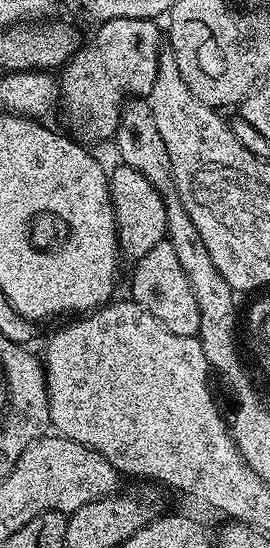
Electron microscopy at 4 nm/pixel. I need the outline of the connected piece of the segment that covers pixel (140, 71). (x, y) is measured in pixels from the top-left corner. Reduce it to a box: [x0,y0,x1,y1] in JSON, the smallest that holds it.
[58,17,161,143]

